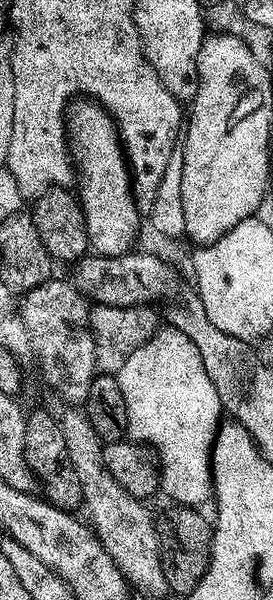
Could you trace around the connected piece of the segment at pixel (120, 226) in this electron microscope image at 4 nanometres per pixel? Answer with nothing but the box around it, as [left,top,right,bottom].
[66,98,142,256]

